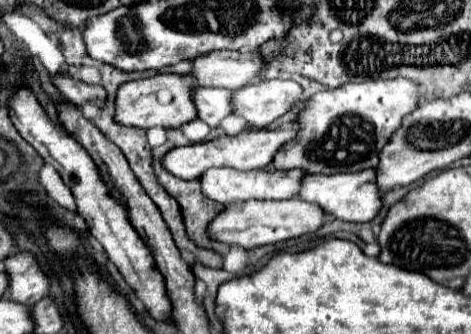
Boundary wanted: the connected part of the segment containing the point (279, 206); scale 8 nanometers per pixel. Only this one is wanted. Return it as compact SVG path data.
M300 198L290 200L248 200L240 206L226 206L226 210L210 224L208 234L226 244L240 244L244 248L256 248L264 244L276 244L304 234L316 232L326 224L326 212L318 204L308 204Z

